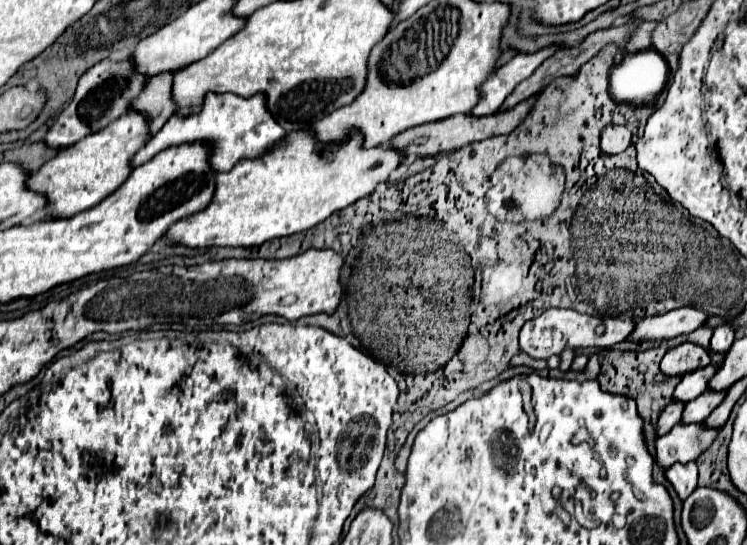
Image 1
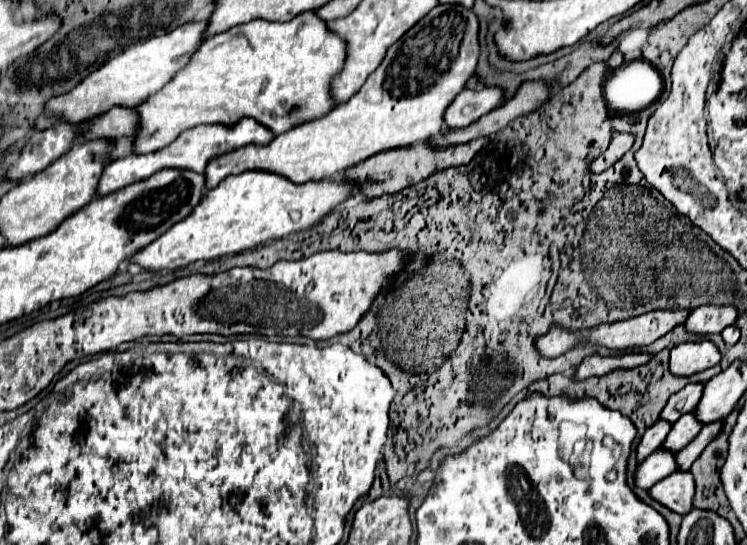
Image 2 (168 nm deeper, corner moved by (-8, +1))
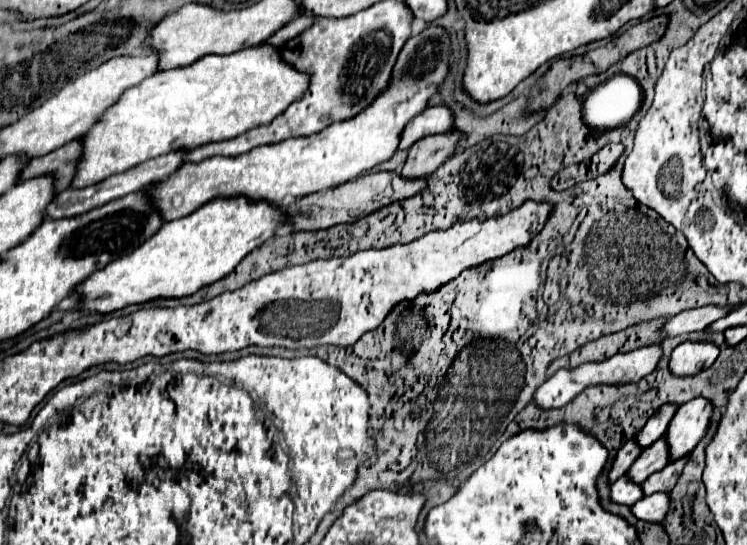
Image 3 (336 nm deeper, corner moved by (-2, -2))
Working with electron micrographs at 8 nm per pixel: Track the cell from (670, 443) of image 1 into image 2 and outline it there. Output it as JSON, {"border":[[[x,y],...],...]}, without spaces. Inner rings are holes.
{"border":[[[662,448],[652,452],[634,472],[634,486],[642,490],[650,490],[658,480],[676,472],[674,452],[664,452]]]}

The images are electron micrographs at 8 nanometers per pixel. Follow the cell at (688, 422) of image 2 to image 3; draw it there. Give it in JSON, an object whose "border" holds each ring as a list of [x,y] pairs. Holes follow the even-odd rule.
{"border":[[[660,437],[656,443],[646,447],[640,457],[634,461],[634,465],[628,469],[628,477],[636,483],[646,481],[654,471],[660,471],[668,465],[668,441]]]}

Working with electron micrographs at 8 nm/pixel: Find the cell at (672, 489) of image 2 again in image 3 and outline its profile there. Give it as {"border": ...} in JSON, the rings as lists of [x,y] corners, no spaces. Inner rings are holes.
{"border":[[[652,493],[648,497],[642,497],[636,505],[632,505],[632,513],[638,519],[652,523],[664,521],[668,511],[670,511],[670,493]]]}

